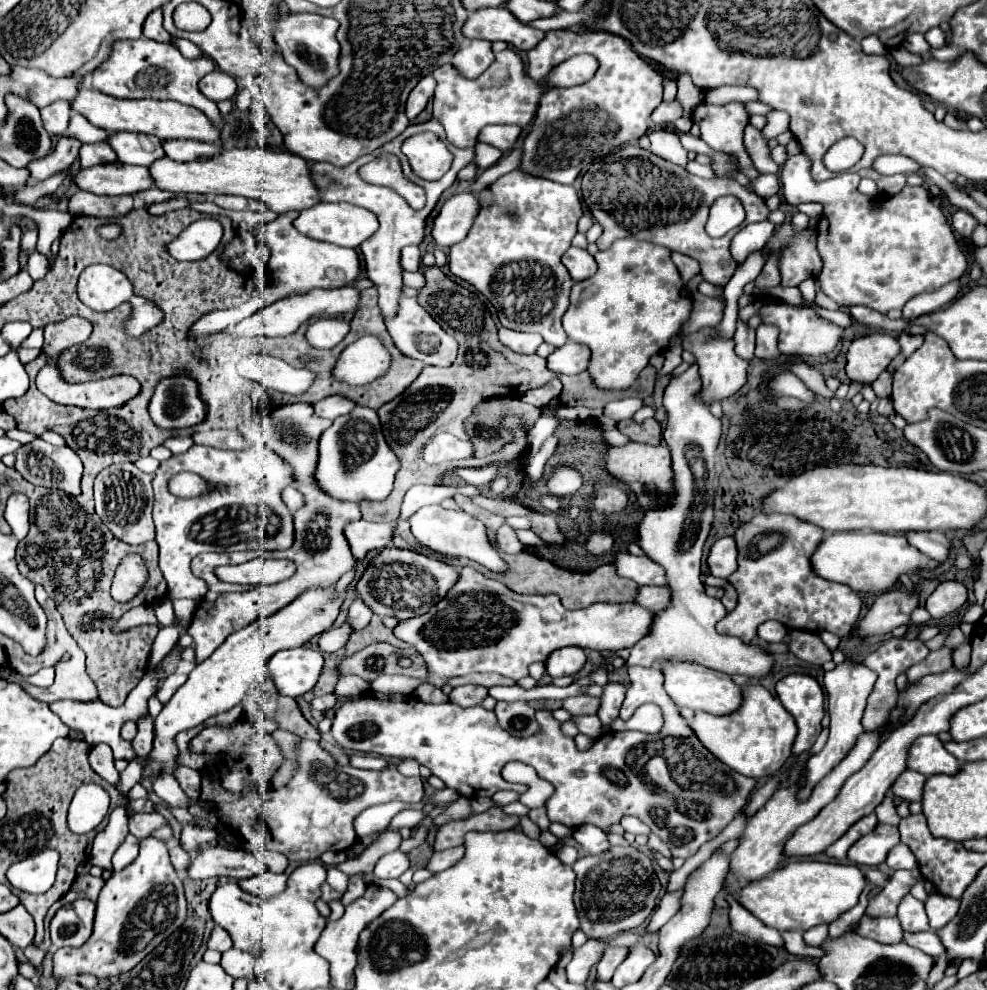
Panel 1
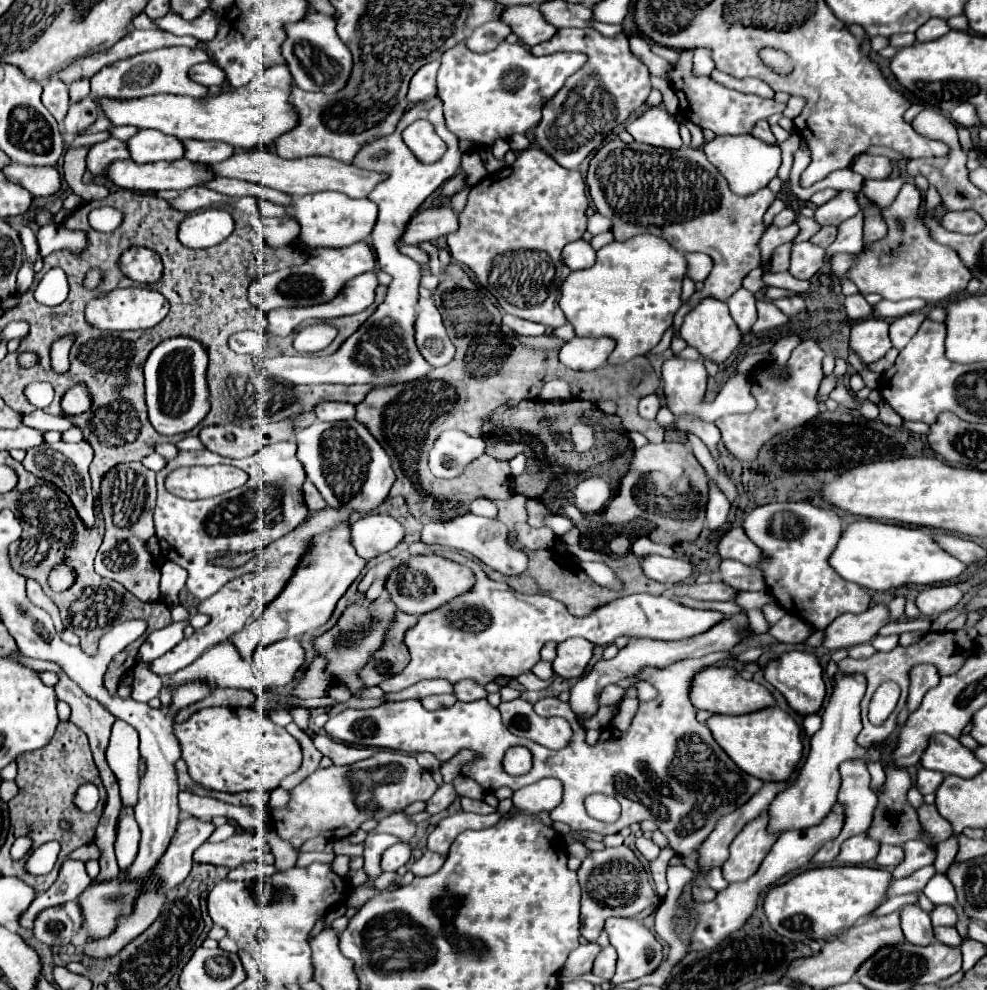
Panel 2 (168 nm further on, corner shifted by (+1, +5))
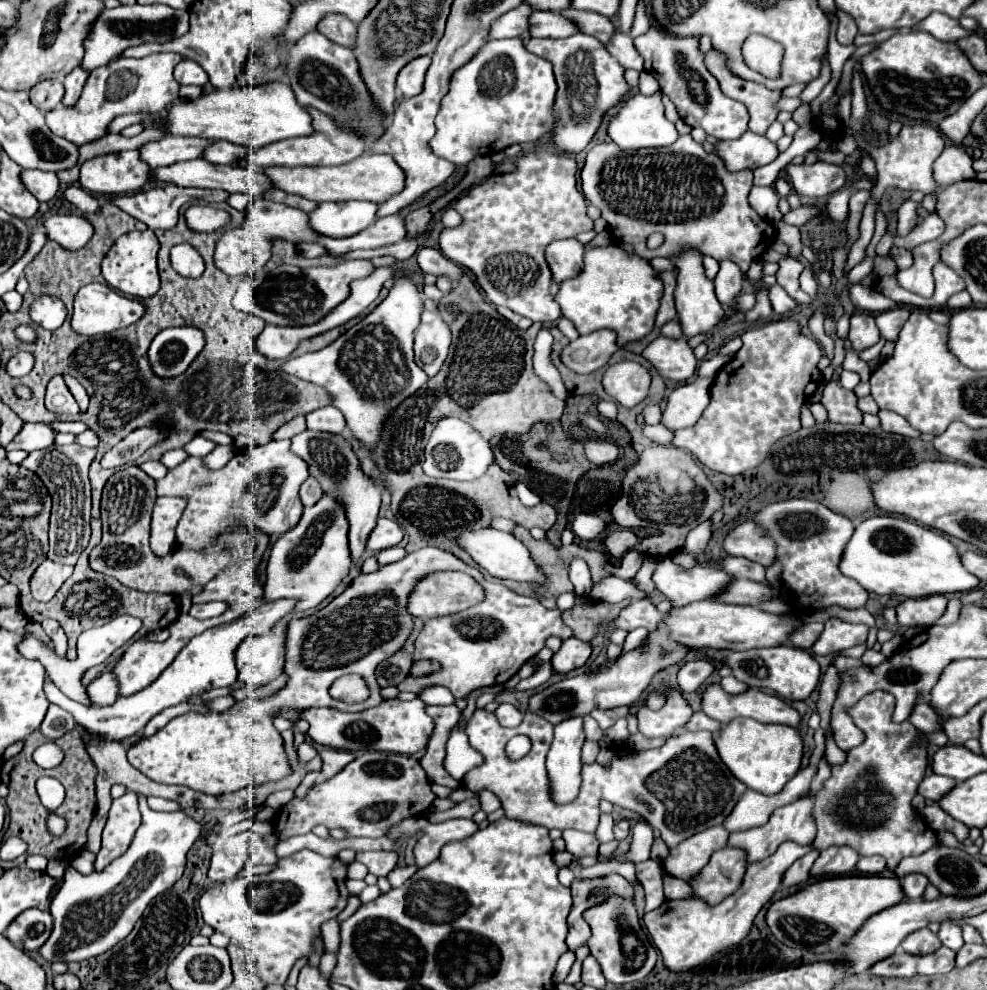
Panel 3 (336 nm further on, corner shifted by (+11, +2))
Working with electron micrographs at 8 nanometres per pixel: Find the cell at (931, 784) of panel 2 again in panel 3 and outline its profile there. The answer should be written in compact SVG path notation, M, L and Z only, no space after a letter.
M928 774L928 776L922 780L922 784L920 784L920 788L918 788L918 794L922 794L922 796L928 798L928 800L938 802L938 800L944 798L954 786L956 786L956 780L952 780L952 778L938 776L938 774Z

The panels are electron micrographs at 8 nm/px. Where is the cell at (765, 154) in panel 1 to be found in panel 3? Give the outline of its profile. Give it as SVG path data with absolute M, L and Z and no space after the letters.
M716 48L706 54L706 66L720 82L720 88L726 96L746 104L750 112L750 130L756 134L766 134L774 116L778 116L776 102L782 98L782 90L768 90L762 84L734 76L726 64L724 52L716 52Z

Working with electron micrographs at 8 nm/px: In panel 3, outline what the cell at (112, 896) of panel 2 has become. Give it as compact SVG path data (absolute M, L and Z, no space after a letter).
M138 794L138 804L142 824L124 856L116 858L104 872L92 872L88 876L76 872L72 866L66 866L64 884L50 906L54 928L50 938L38 950L44 960L82 962L92 956L100 956L124 940L132 932L148 902L168 890L184 874L186 852L206 826L194 822L184 812L150 810L144 794Z

